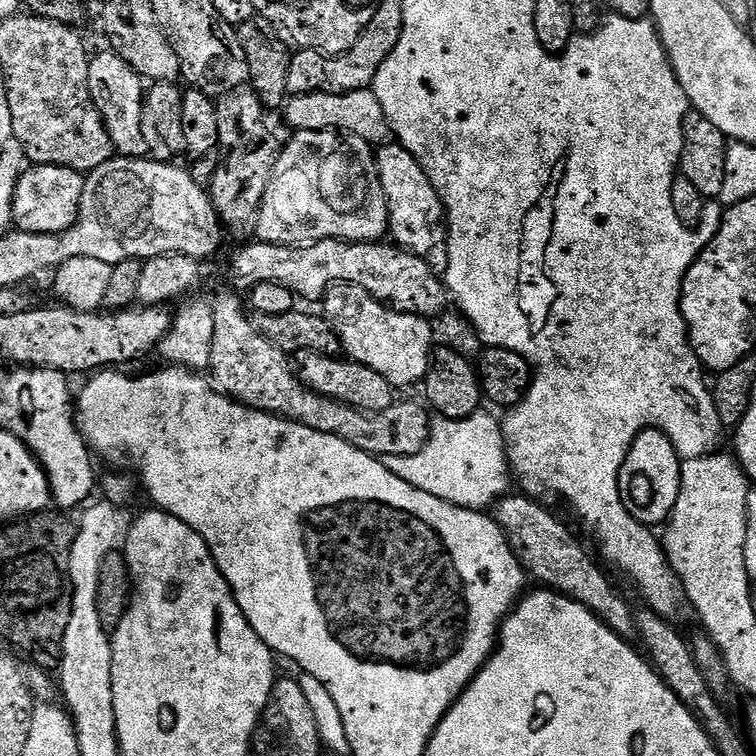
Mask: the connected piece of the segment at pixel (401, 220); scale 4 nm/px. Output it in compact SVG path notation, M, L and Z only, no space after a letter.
M398 142L379 149L380 181L388 199L388 226L393 241L403 251L429 254L446 240L446 209L426 170L414 154Z

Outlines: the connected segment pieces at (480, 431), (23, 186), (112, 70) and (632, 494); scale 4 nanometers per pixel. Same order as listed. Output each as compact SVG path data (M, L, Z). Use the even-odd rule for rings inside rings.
M487 410L476 412L466 420L433 419L427 445L418 454L389 456L386 463L403 481L459 508L488 510L510 492L504 429L501 421L495 420Z
M38 164L29 167L28 173L20 179L16 191L16 206L14 209L14 224L22 232L64 232L76 224L80 217L80 203L84 194L85 177L72 168L63 168L53 164Z
M119 51L100 52L91 57L90 86L100 113L111 135L115 151L124 158L144 158L149 155L148 136L144 133L146 114L146 84L139 72L124 60Z
M646 428L636 435L620 471L620 493L626 510L637 525L663 525L672 515L680 493L681 459L670 438L658 428Z

